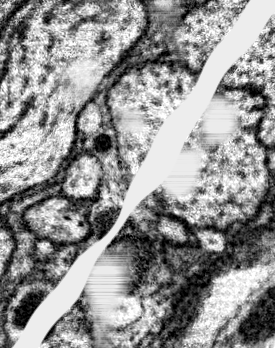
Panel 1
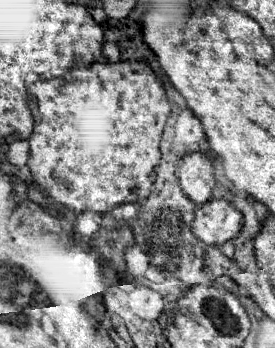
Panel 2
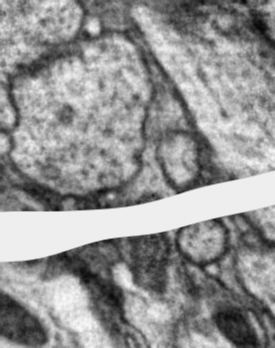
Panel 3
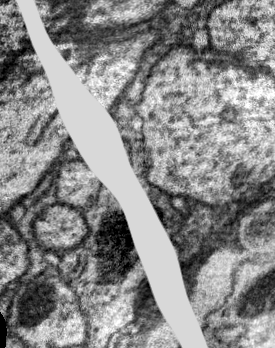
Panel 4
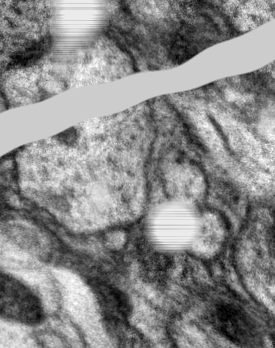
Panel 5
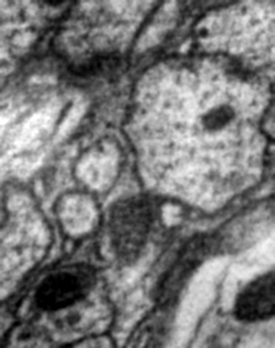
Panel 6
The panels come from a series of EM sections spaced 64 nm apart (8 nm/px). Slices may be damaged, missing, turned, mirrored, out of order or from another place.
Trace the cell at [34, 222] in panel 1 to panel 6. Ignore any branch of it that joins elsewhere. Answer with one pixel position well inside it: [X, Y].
[80, 215]

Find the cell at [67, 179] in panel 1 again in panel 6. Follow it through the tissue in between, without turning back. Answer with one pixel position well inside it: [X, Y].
[99, 167]

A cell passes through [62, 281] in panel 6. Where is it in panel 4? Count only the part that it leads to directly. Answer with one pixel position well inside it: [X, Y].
[52, 314]

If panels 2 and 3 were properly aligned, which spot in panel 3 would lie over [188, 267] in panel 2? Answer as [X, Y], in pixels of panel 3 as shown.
[174, 287]

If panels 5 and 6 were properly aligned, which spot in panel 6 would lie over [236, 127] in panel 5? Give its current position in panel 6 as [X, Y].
[46, 109]

